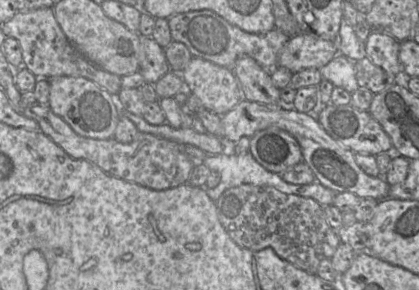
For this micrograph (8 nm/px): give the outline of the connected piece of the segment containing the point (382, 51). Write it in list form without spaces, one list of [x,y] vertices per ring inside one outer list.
[[[372,31],[365,42],[365,57],[387,73],[401,78],[402,67],[399,61],[399,47],[400,42],[392,36]]]

